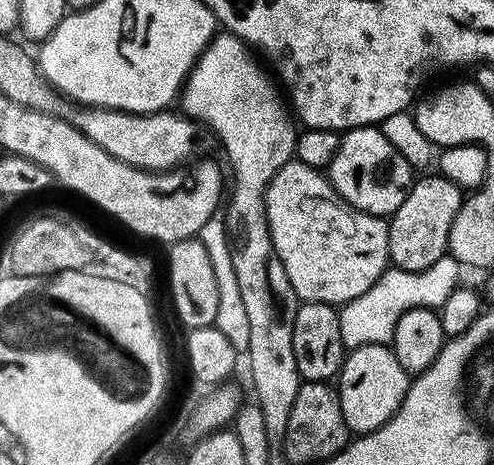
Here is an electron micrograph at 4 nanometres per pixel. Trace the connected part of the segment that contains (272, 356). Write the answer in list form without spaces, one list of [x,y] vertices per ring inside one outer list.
[[[226,32],[218,33],[212,38],[210,44],[203,50],[202,55],[195,62],[194,68],[187,75],[187,79],[184,82],[184,86],[180,91],[179,106],[180,111],[187,117],[194,119],[195,121],[202,122],[212,133],[216,134],[223,144],[225,154],[229,161],[231,161],[231,170],[235,173],[235,187],[230,187],[229,197],[225,202],[225,210],[227,206],[227,218],[225,217],[225,225],[227,228],[227,239],[229,240],[229,248],[231,249],[231,255],[233,256],[233,270],[237,272],[237,286],[241,288],[241,300],[245,303],[245,313],[249,319],[249,344],[245,351],[245,357],[251,361],[251,386],[255,389],[254,401],[261,408],[261,416],[267,418],[265,424],[265,432],[269,432],[269,440],[273,444],[282,443],[283,430],[289,424],[289,412],[293,412],[293,400],[297,400],[297,392],[301,385],[301,379],[299,377],[299,369],[297,368],[297,360],[293,356],[293,320],[295,319],[295,311],[297,309],[297,299],[293,288],[289,284],[289,276],[285,276],[285,268],[281,264],[281,260],[277,256],[275,251],[275,245],[271,239],[271,233],[269,232],[269,224],[267,223],[267,189],[269,184],[277,176],[277,172],[281,172],[281,168],[285,168],[287,162],[292,161],[295,155],[296,140],[298,138],[298,129],[294,122],[290,107],[284,98],[284,95],[277,91],[275,92],[268,76],[261,72],[255,58],[256,55],[252,52],[252,49],[247,45],[246,42],[240,40],[233,34]]]

